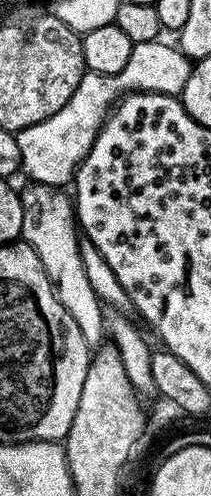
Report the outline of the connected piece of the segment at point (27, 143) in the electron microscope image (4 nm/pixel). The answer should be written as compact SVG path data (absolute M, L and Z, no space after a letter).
M157 39L133 45L126 67L115 75L85 72L78 87L74 87L74 95L70 95L50 119L42 119L42 123L34 123L34 127L26 127L16 134L21 170L28 172L37 185L64 187L67 181L69 184L75 178L76 168L96 142L110 110L121 98L129 93L161 93L175 97L186 87L192 66L193 62L175 44L167 45L164 39Z

